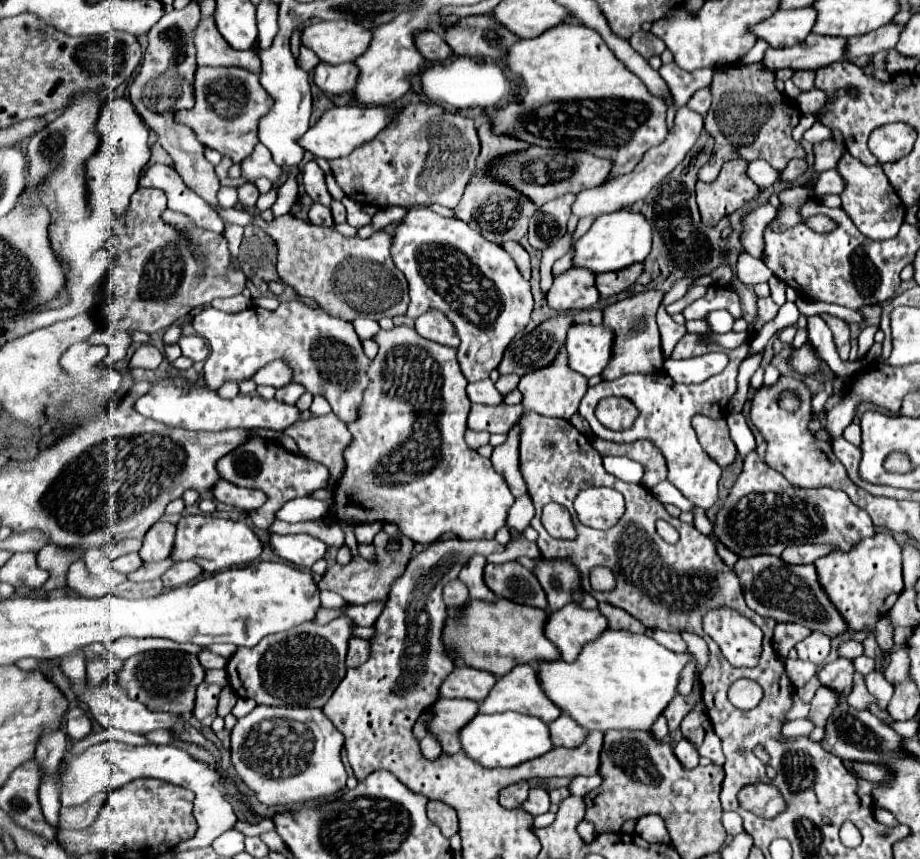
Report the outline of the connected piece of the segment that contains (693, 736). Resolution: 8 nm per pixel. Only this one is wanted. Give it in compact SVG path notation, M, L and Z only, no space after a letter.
M702 700L694 704L694 708L684 716L682 720L682 736L688 738L690 742L696 742L696 746L702 744L704 740L704 730L702 730L702 720L706 718L706 706Z

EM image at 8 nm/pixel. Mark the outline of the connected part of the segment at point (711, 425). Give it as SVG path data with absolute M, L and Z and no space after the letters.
M696 416L692 420L692 426L698 434L700 446L708 456L712 456L712 460L716 460L716 464L726 468L736 460L738 450L728 434L728 426L724 420L710 420L706 416Z

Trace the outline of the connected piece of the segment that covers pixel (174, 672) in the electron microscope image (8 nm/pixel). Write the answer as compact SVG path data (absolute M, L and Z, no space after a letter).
M160 650L160 652L144 652L128 658L118 678L120 678L120 686L128 692L128 696L132 700L140 700L148 710L184 714L184 712L192 712L194 708L196 688L204 680L204 668L200 666L194 654Z

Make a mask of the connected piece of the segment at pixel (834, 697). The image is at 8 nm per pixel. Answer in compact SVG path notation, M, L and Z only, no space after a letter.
M820 686L820 688L816 690L812 702L810 702L812 710L810 710L810 716L808 716L808 718L810 718L816 726L826 726L826 720L830 718L832 710L834 710L836 706L840 706L840 702L842 702L842 698L840 698L834 690L828 690L826 686Z

